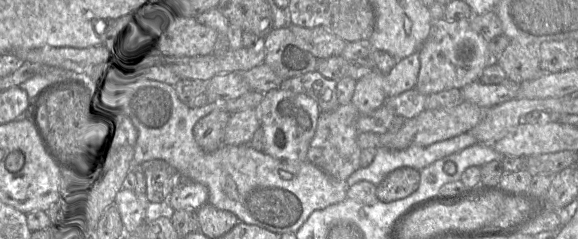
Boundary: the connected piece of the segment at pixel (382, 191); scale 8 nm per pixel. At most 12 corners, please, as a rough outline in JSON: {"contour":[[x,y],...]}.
{"contour":[[400,167],[376,186],[384,203],[401,200],[419,187],[421,172]]}

